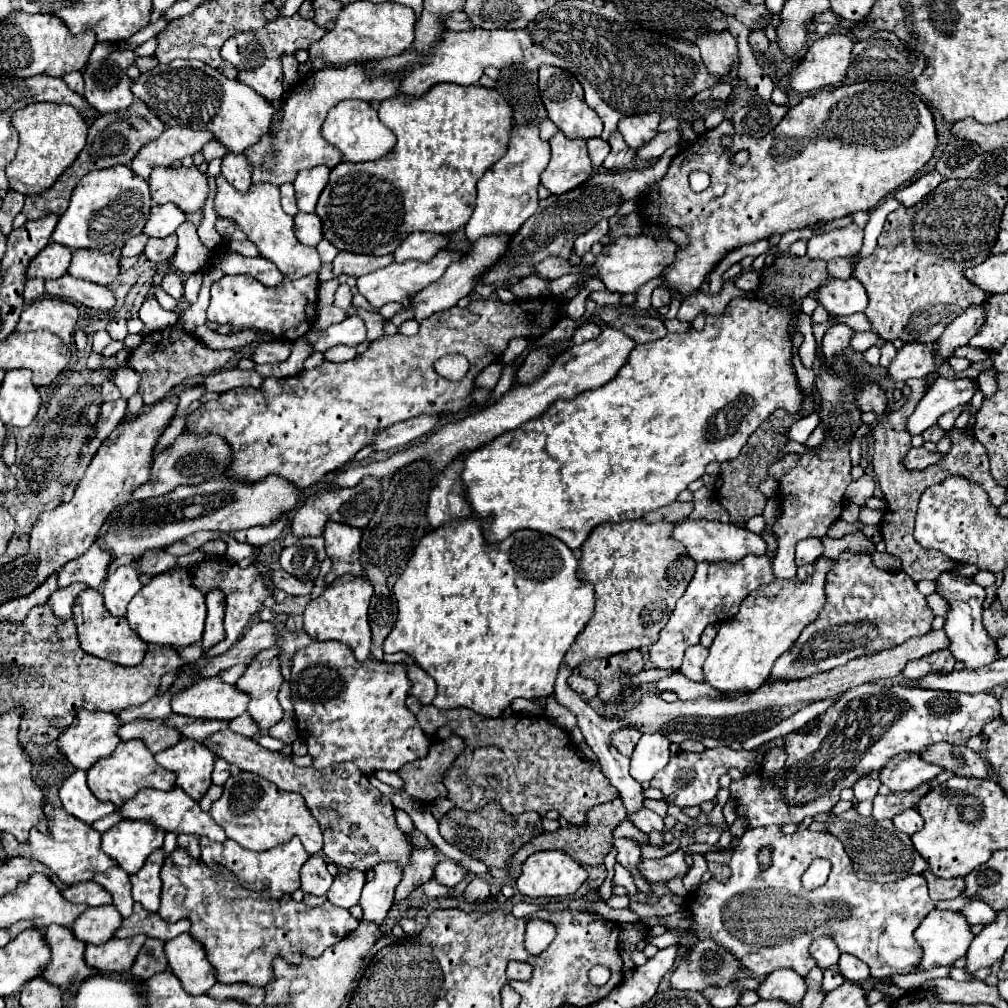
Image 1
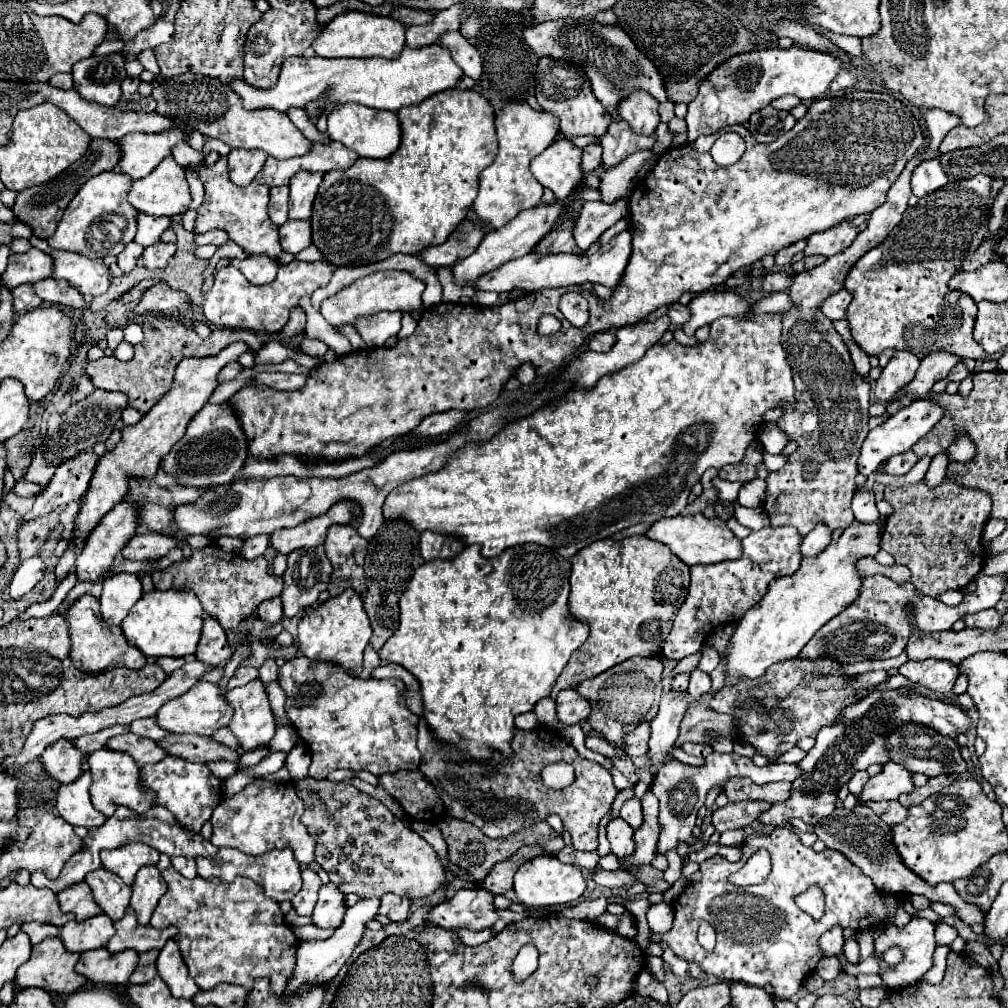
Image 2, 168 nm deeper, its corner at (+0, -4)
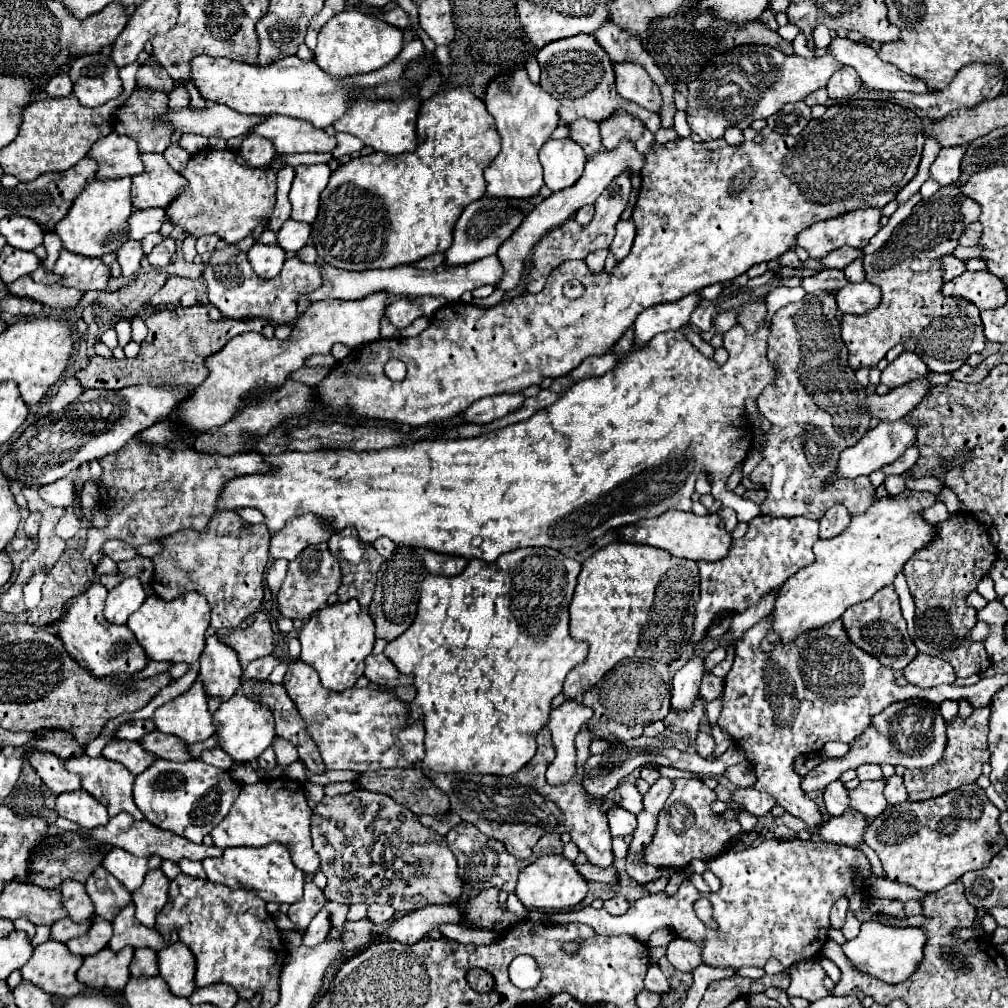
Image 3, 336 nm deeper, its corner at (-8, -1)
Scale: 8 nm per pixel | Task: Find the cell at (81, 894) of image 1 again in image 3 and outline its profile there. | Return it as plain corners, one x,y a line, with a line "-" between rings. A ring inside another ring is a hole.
74,879
62,883
62,905
68,911
68,917
76,923
84,923
94,915
94,903
86,893
86,885

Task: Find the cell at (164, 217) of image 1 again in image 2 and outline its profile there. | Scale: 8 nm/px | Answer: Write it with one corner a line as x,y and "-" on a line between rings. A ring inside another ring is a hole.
138,214
136,216
136,224
138,224
138,232
136,232
136,238
134,242
140,244
140,246
152,246
160,240
162,232
166,228
170,228
170,220
166,216
148,216
148,214

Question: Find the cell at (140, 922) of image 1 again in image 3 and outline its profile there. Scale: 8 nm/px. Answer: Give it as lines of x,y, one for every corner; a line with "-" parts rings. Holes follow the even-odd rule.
130,903
130,905
124,907
124,911
120,911
120,913
116,915
116,919
112,921
112,925
114,925
114,935
112,935
110,943
108,943
108,947
110,947
112,951
120,951
120,949
124,949
124,947
134,947
134,949
138,949
138,947
150,947
150,949
154,949
154,951
160,951
160,949
164,949
168,943
172,943
172,941
178,939
176,931
172,931
170,941
166,941
160,931
150,929
150,927
144,927
144,925
136,919
136,913
134,913
134,911
136,911
136,907

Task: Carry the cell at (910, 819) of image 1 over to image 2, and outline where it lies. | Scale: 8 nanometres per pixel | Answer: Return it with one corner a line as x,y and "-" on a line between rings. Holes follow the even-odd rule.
890,800
890,802
872,802
868,804
886,824
894,826
894,824
900,824
906,816
908,816
908,810
898,802
898,800

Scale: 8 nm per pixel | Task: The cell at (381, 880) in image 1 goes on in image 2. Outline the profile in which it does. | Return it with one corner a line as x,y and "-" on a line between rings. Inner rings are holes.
366,898
366,900
358,900
356,906
348,908
344,914
344,924
328,938
328,940
310,940
310,942
300,942
300,948
296,950
296,970
292,972
292,978
288,980
288,986
282,994
282,998
290,998
294,994
298,994
302,990
302,986
320,986
320,984
328,984
338,970
344,966
344,962
350,958
352,950
358,946
364,930
366,930
366,922
372,920
378,914
378,906
380,900
378,898

